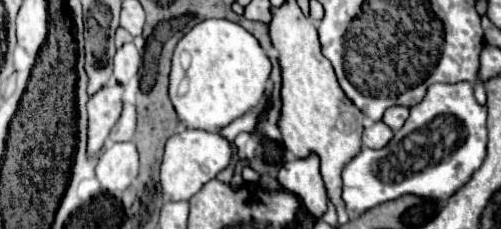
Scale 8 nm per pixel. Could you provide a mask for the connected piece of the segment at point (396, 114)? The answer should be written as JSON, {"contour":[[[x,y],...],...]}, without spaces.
{"contour":[[[391,106],[391,108],[387,108],[385,114],[383,114],[383,122],[385,122],[391,130],[399,130],[399,128],[405,124],[407,116],[409,116],[409,108],[405,108],[405,106]]]}

